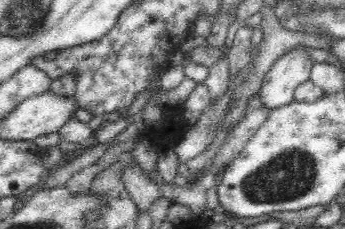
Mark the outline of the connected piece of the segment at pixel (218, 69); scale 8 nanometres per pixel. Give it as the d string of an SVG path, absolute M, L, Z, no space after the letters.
M245 19L239 20L233 27L229 28L223 48L220 50L221 58L214 66L209 67L209 73L203 81L203 84L205 84L209 90L211 99L215 99L227 88L227 83L230 77L230 61L228 60L228 52L232 48L237 31L245 25L244 20Z

